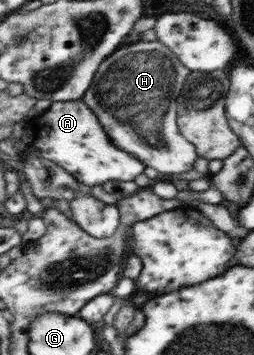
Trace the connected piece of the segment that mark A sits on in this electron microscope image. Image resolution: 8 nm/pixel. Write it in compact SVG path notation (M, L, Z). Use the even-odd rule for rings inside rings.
M62 101L51 102L47 110L39 115L29 117L23 130L17 139L17 157L23 162L27 155L33 155L37 159L47 159L59 167L63 167L73 179L77 179L83 185L97 187L105 181L133 181L141 171L143 165L127 155L127 149L119 151L119 145L111 141L111 133L103 127L103 121L97 123L95 115L87 109L86 102ZM105 133L107 137L105 137ZM113 145L117 147L113 147Z

